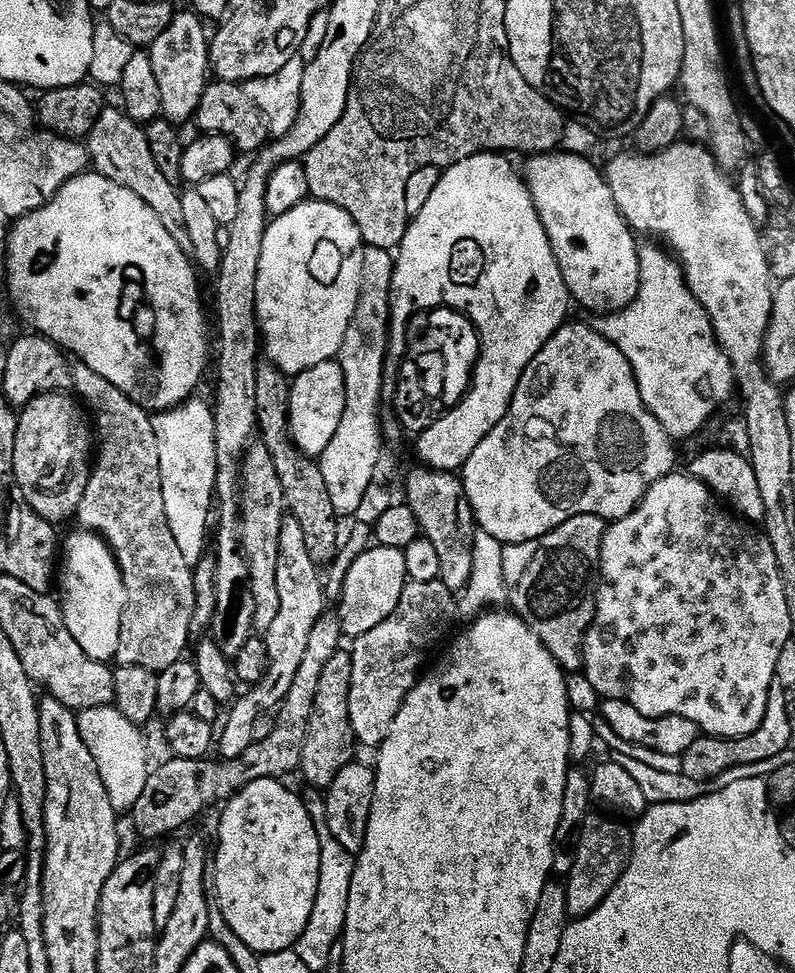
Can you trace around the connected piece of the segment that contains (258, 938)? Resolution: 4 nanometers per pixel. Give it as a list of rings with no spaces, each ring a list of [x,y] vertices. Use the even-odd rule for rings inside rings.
[[[249,780],[235,796],[231,797],[225,803],[228,805],[225,806],[224,813],[220,816],[220,845],[214,848],[215,899],[219,903],[222,914],[230,926],[230,930],[234,930],[234,934],[238,934],[238,938],[242,938],[242,942],[246,942],[246,946],[250,946],[250,950],[254,950],[258,954],[289,951],[295,945],[296,941],[299,940],[302,930],[306,930],[306,922],[310,922],[310,914],[314,910],[314,898],[318,894],[320,839],[316,833],[316,824],[310,818],[308,808],[304,805],[303,799],[299,795],[295,796],[284,784],[287,783],[280,780]]]

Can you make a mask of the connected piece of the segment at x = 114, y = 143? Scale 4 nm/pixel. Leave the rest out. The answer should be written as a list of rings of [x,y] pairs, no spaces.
[[[105,107],[86,137],[88,155],[95,171],[118,182],[118,186],[126,186],[126,190],[134,190],[134,194],[142,197],[150,210],[154,210],[154,214],[162,218],[162,224],[166,226],[166,230],[170,230],[178,246],[185,250],[191,249],[190,234],[186,234],[184,229],[186,218],[182,215],[181,193],[177,185],[168,181],[162,170],[158,170],[158,162],[154,162],[154,154],[150,150],[144,128],[132,120],[127,112],[116,108]]]

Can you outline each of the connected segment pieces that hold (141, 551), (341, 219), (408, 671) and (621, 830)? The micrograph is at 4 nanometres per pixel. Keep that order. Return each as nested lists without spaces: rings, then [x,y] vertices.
[[[89,368],[75,369],[74,388],[80,391],[79,399],[90,412],[92,407],[94,432],[98,437],[98,455],[75,519],[80,520],[81,529],[103,536],[111,545],[128,591],[115,663],[142,666],[159,674],[166,666],[185,659],[188,636],[193,635],[196,591],[193,565],[190,560],[188,564],[185,549],[178,546],[167,525],[158,438],[154,434],[152,416],[122,394],[118,386],[106,382],[102,374]]]
[[[309,198],[269,223],[262,238],[262,262],[258,262],[256,323],[260,325],[262,348],[267,359],[287,377],[295,378],[301,372],[309,372],[311,368],[339,357],[350,322],[360,305],[365,247],[354,218],[330,202]]]
[[[440,579],[434,582],[409,582],[402,590],[402,598],[394,614],[390,614],[386,622],[374,626],[374,630],[355,637],[353,644],[356,645],[350,648],[352,677],[348,705],[350,706],[350,726],[354,730],[357,741],[363,747],[365,744],[366,747],[375,749],[384,743],[398,710],[404,705],[404,699],[425,671],[424,663],[428,660],[428,651],[438,647],[440,643],[441,645],[445,643],[444,635],[452,624],[452,618],[454,619],[457,615],[458,600],[457,597],[452,596],[455,596],[453,589],[445,586]]]
[[[590,814],[584,819],[575,845],[577,848],[576,857],[572,860],[572,873],[566,879],[569,917],[589,916],[594,910],[598,910],[598,906],[602,906],[610,890],[614,890],[614,886],[628,869],[628,861],[632,858],[633,829],[624,824],[627,823],[608,814]]]

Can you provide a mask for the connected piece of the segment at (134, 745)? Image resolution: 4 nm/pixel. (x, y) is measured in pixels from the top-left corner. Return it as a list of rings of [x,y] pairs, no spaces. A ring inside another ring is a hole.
[[[115,706],[85,708],[79,713],[80,733],[100,767],[102,782],[110,794],[110,802],[117,813],[127,813],[142,798],[150,775],[148,768],[148,744],[144,741],[141,725],[130,722]]]

